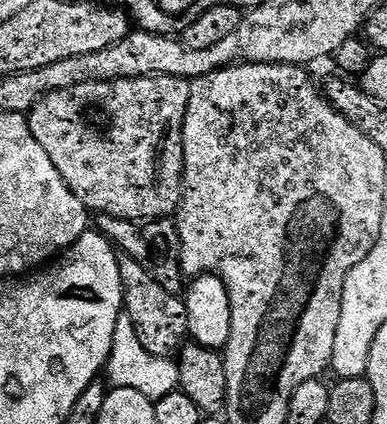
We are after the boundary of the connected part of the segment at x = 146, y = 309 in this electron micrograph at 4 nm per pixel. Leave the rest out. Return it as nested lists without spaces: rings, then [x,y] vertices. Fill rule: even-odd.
[[[118,252],[119,275],[123,283],[124,316],[131,319],[135,331],[139,335],[139,343],[151,351],[151,355],[160,357],[173,357],[186,344],[189,337],[189,324],[187,323],[187,307],[180,296],[163,291],[159,283],[135,259],[131,259],[126,253]]]

